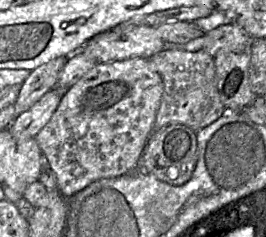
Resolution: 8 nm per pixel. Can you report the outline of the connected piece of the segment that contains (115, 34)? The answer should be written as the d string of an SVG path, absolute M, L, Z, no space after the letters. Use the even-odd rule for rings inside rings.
M122 23L95 35L80 50L100 64L130 58L149 59L165 49L165 45L156 27Z

